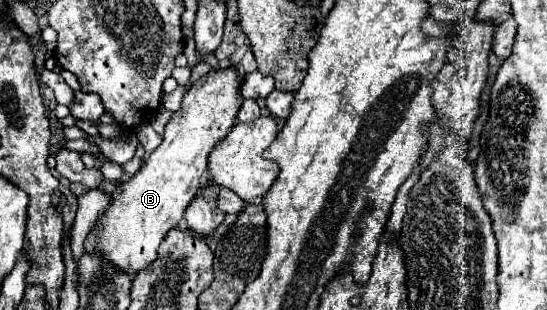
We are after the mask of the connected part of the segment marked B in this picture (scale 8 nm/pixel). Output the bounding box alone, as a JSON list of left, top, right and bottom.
[85,67,241,273]

